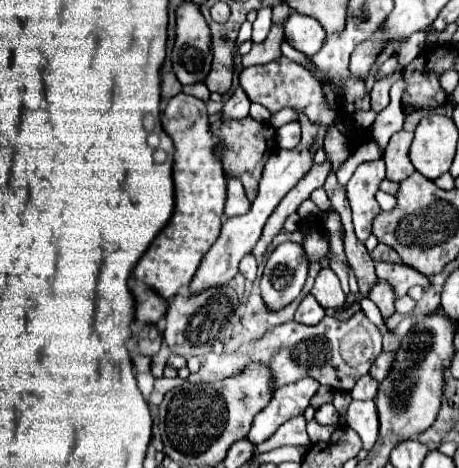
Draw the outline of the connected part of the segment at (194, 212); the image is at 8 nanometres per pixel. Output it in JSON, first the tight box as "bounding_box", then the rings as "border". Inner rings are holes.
{"bounding_box":[132,92,226,300],"border":[[[184,92],[172,96],[162,114],[162,128],[174,142],[174,214],[164,230],[152,240],[144,256],[138,260],[132,276],[148,284],[156,294],[168,300],[190,284],[200,260],[220,234],[226,202],[226,176],[222,164],[218,162],[218,156],[214,154],[218,140],[214,140],[210,134],[206,104],[202,100]]]}

